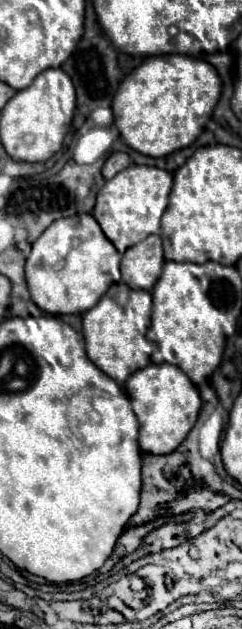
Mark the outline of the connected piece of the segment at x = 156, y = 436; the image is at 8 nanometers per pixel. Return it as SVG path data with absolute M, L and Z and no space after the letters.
M150 363L148 367L130 375L124 389L140 421L140 449L152 455L168 455L178 449L188 431L194 427L202 405L196 385L174 365Z

